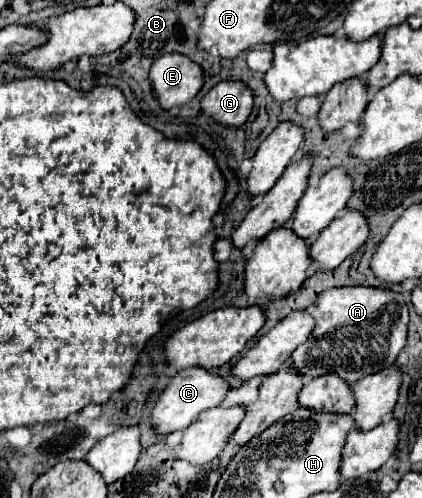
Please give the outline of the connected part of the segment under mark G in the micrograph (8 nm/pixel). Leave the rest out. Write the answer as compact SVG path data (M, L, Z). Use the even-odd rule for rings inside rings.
M224 80L218 82L200 102L202 114L214 118L214 122L238 128L252 112L252 92L244 82Z

